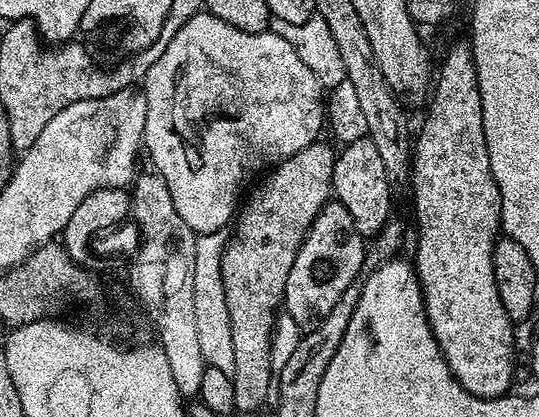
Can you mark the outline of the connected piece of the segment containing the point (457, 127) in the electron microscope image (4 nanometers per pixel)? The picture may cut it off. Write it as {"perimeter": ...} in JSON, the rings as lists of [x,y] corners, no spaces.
{"perimeter":[[[469,43],[454,44],[446,52],[446,57],[442,60],[442,69],[437,69],[436,79],[432,84],[432,95],[428,100],[430,113],[426,116],[426,121],[422,124],[422,129],[417,129],[416,139],[412,144],[412,185],[414,184],[414,216],[418,219],[418,245],[414,248],[412,263],[414,272],[418,276],[418,281],[422,287],[422,297],[424,298],[424,310],[430,323],[432,334],[440,346],[442,356],[448,362],[452,374],[468,390],[468,394],[479,396],[485,400],[494,400],[497,396],[507,395],[511,391],[510,384],[515,383],[514,366],[514,328],[515,321],[508,318],[508,310],[504,310],[504,302],[500,302],[500,290],[496,290],[496,274],[492,266],[492,254],[494,253],[494,243],[500,238],[502,227],[502,207],[500,206],[500,190],[496,186],[496,178],[492,178],[492,166],[488,162],[488,146],[484,142],[484,122],[482,121],[482,107],[480,106],[480,90],[478,89],[478,79],[474,69],[474,55]]]}

